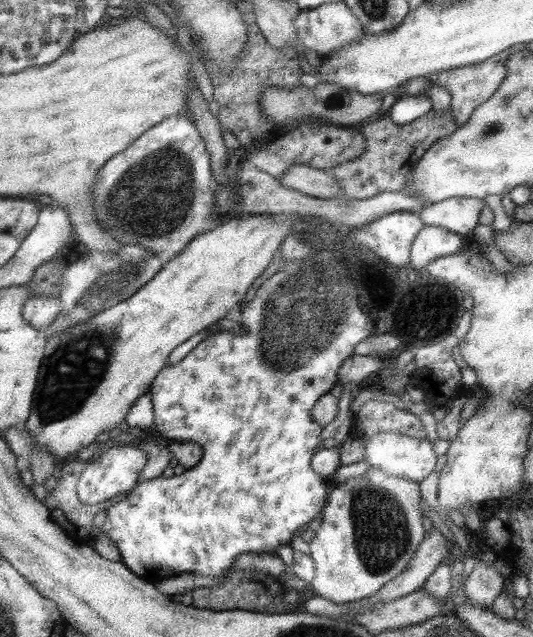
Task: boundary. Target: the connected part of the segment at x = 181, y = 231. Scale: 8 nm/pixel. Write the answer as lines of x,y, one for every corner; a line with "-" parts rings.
187,115
170,116
141,133
128,147
125,147
121,152
114,154
110,160
107,160
107,162
97,170
95,180
93,180
92,183
92,213
94,214
97,224
101,227
101,230
105,230
107,234
111,234
124,249
139,251
148,249
151,252
154,252
154,254
160,258
160,262
164,265
168,260
177,256
190,240
193,240
193,238
199,234
211,230
212,227
215,226
214,220
218,214
218,210
214,209
213,204
215,204
216,201
214,195
218,194
218,192
215,189
216,183
211,177
210,168
209,155
205,150
203,139
199,136
195,125
189,117

